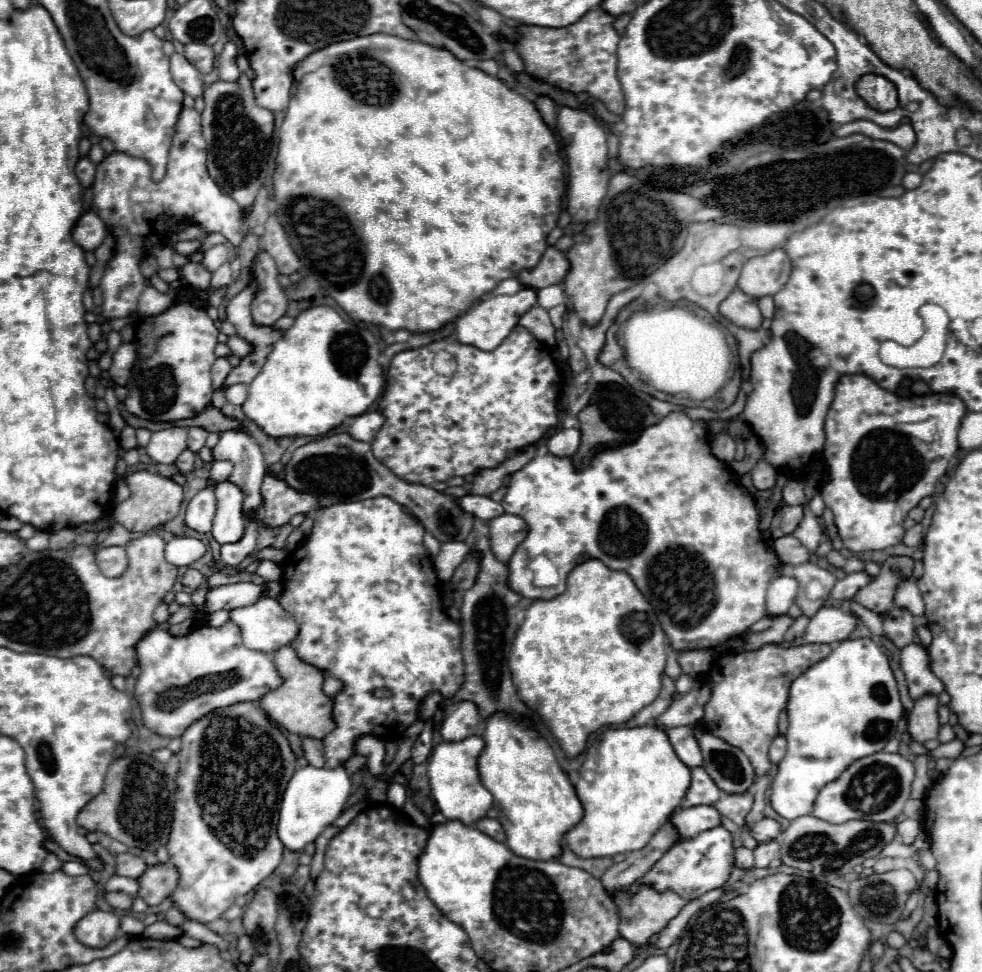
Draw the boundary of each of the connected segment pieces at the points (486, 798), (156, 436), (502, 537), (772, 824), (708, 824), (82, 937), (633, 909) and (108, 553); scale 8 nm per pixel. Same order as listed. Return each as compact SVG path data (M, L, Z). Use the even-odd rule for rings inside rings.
M470 736L460 742L442 742L438 744L428 758L428 778L432 788L432 798L438 810L448 820L460 820L464 824L476 824L492 806L492 794L482 786L476 760L484 748L480 736Z
M178 426L164 428L152 434L146 452L152 458L152 462L174 464L176 458L186 450L186 440L188 440L186 428L178 428Z
M502 514L490 522L490 542L492 552L500 562L508 562L512 552L516 550L518 542L524 540L528 528L520 516L514 514ZM520 536L520 540L518 540Z
M762 818L760 822L756 822L752 828L750 828L750 834L756 838L756 842L768 842L768 840L774 840L780 832L780 824L776 820L770 820L770 818Z
M692 806L692 808L680 808L674 812L668 822L676 828L680 840L690 840L698 836L700 832L714 828L720 824L720 814L714 806Z
M94 910L86 914L74 928L74 936L90 948L104 948L114 940L114 928L118 936L120 918L114 912Z
M642 888L636 896L620 892L612 900L620 908L620 936L634 946L642 946L652 934L658 934L688 904L674 892L658 894L652 888Z
M122 546L100 548L96 552L96 562L98 562L102 574L110 576L110 578L122 576L128 568L128 556L126 556L126 550Z

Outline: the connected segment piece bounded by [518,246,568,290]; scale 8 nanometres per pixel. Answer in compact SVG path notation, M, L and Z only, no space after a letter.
M554 246L546 248L546 252L542 254L538 266L530 268L530 270L522 270L518 274L518 280L528 286L528 288L544 288L544 286L552 286L552 284L560 284L564 280L564 276L568 274L568 260L562 252L558 252Z

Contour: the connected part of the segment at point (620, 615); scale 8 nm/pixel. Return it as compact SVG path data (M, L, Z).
M588 558L568 576L564 594L552 600L534 600L520 632L512 642L508 666L518 696L540 714L568 758L576 758L586 738L602 726L624 724L644 706L656 700L666 666L666 634L642 592L626 572L610 570L604 562Z

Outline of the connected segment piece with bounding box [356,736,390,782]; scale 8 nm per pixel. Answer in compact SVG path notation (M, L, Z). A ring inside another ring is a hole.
M366 736L362 740L358 740L356 744L356 752L366 756L368 758L368 766L370 766L370 772L384 780L384 782L390 782L390 776L386 772L386 766L384 766L384 754L386 754L386 746L380 738L376 736Z

